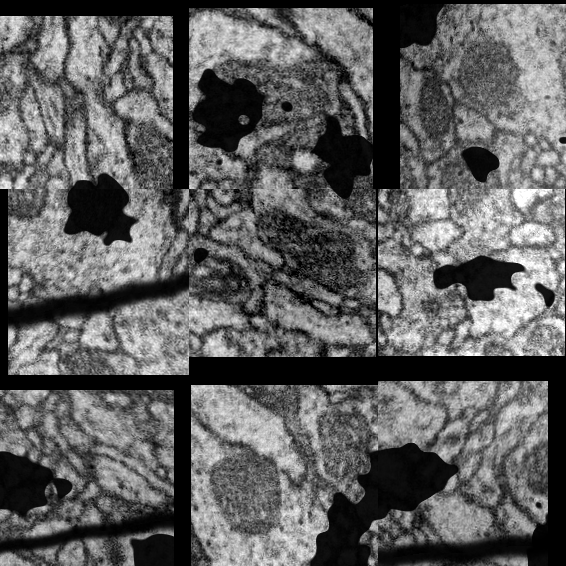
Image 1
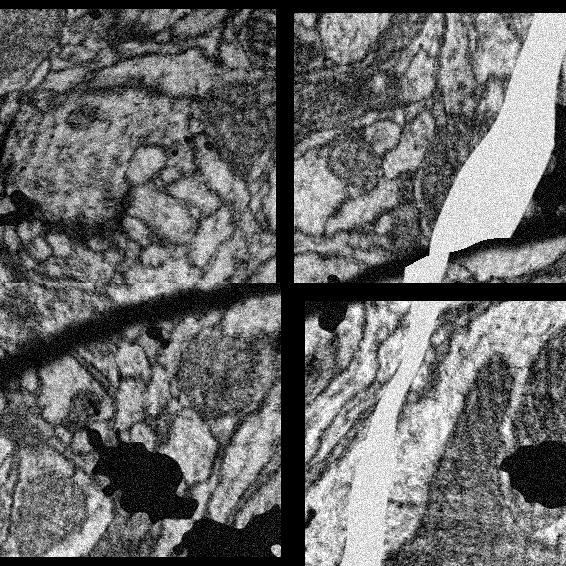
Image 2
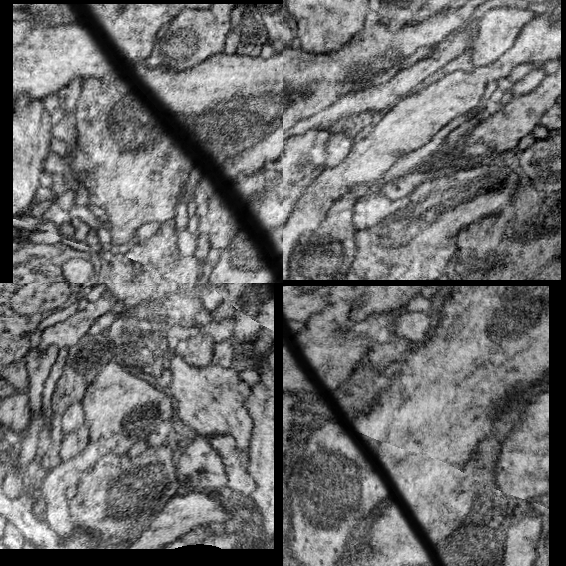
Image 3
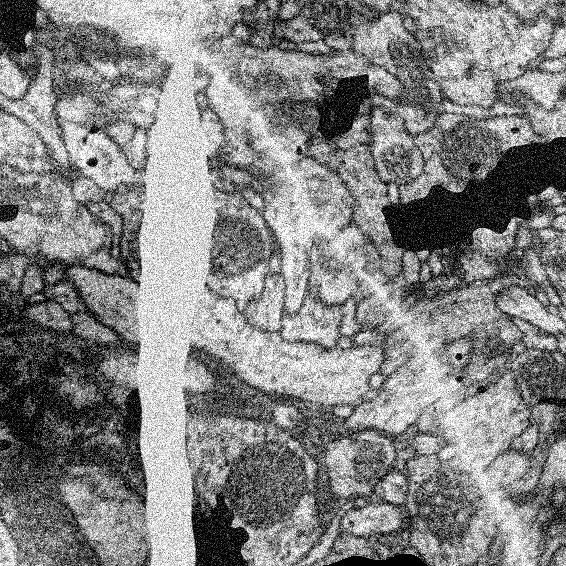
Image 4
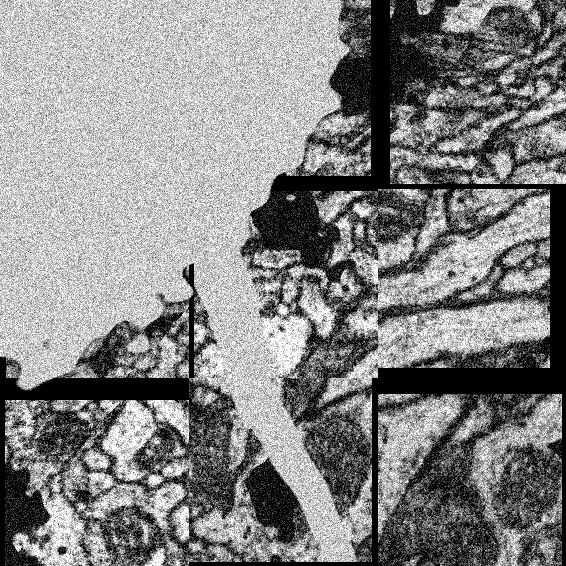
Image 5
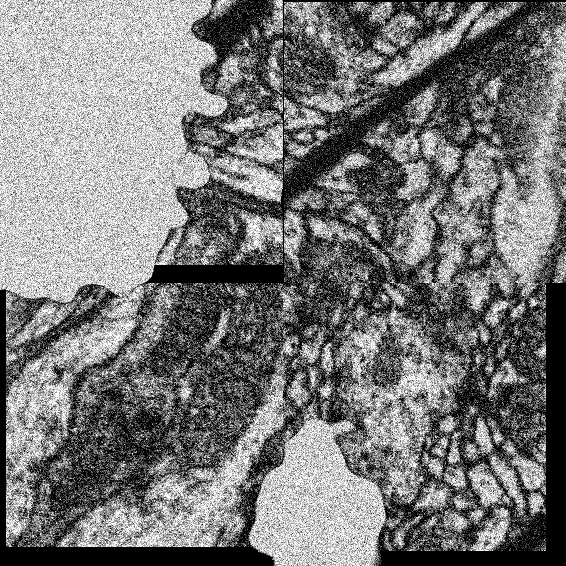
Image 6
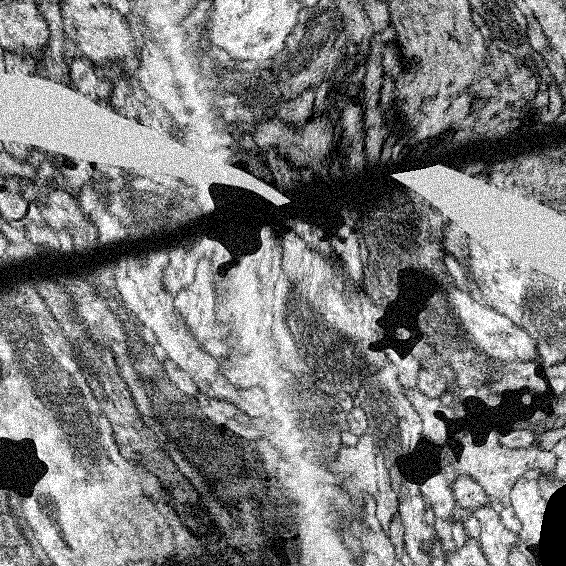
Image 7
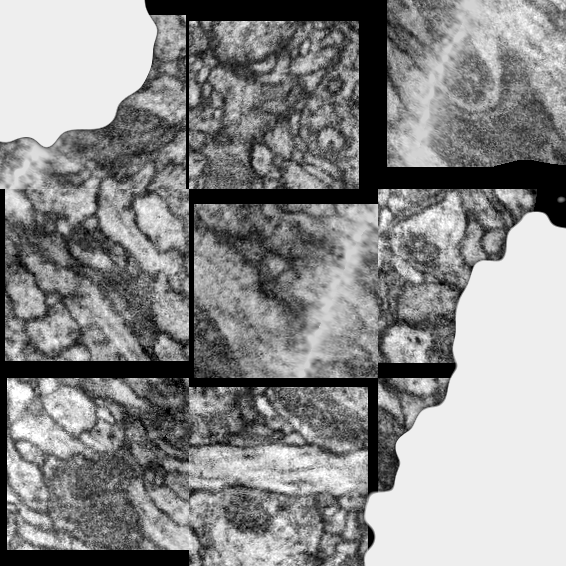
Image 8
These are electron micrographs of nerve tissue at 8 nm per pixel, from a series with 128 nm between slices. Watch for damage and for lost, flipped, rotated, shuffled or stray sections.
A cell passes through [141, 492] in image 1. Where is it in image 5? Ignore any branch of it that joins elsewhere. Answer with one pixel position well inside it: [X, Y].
[337, 168]

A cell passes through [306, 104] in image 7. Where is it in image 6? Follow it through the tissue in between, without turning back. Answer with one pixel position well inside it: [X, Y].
[532, 476]

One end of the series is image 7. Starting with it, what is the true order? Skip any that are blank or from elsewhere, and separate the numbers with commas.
7, 6, 2, 8, 3, 4, 5, 1

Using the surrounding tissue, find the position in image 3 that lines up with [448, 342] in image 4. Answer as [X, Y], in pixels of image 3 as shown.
[174, 315]

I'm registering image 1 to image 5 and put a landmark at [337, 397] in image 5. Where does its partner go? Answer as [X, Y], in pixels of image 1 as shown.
[248, 431]

